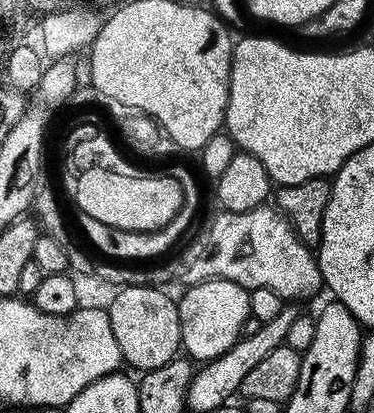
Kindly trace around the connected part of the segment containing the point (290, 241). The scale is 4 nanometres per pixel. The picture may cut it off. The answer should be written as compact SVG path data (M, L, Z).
M262 206L246 212L221 210L218 213L209 228L203 229L189 245L186 243L169 258L174 260L166 259L161 262L166 264L142 267L145 269L135 276L136 283L165 288L169 284L192 286L202 284L204 280L230 280L247 290L275 290L285 302L297 302L293 300L322 291L323 281L314 249L301 241L291 221L276 207Z

